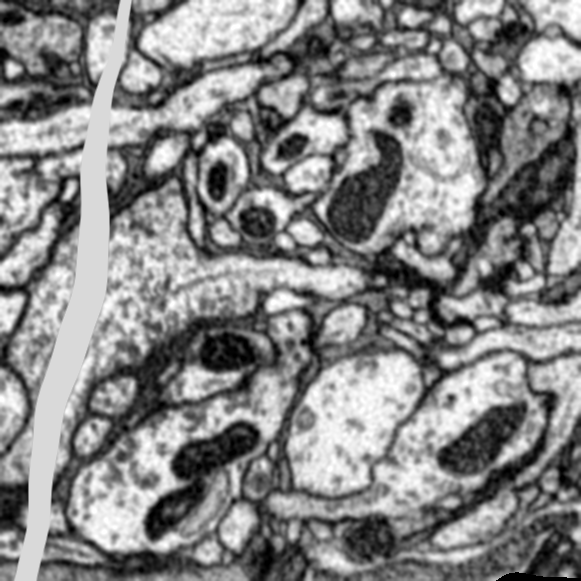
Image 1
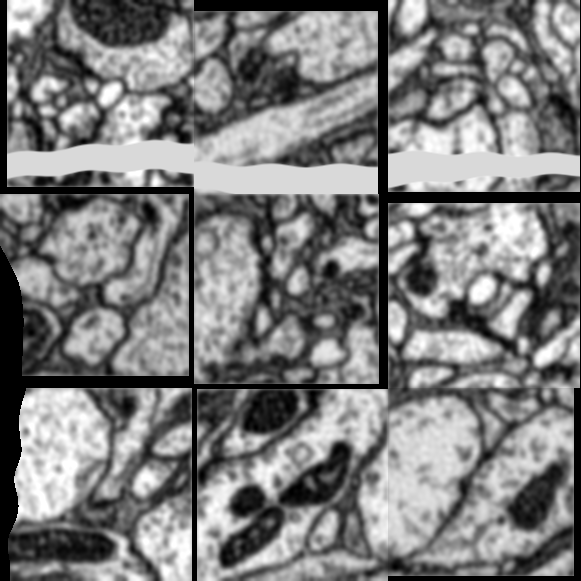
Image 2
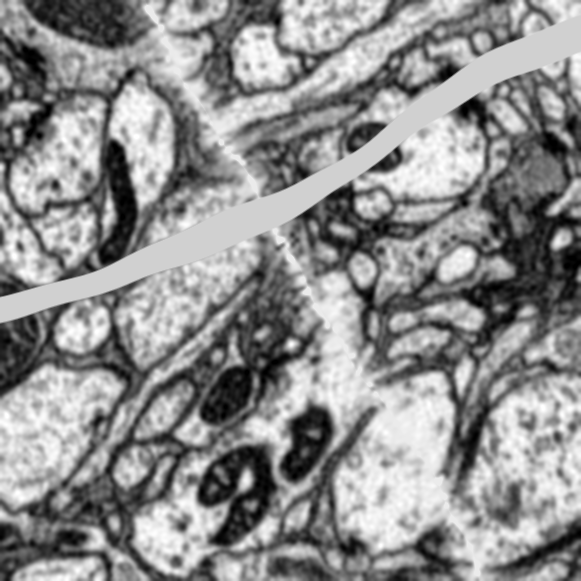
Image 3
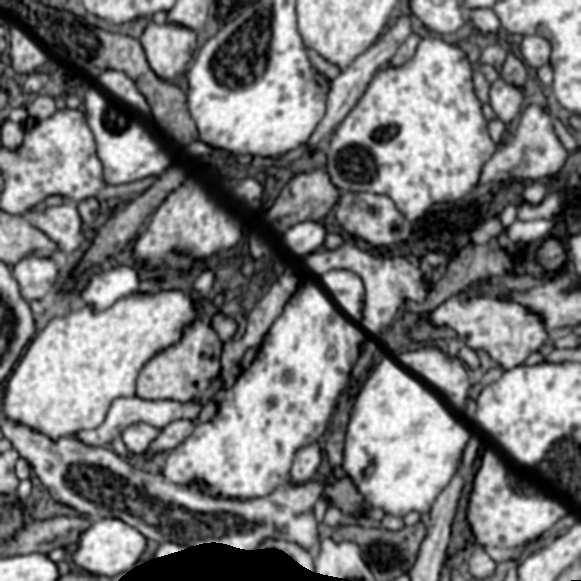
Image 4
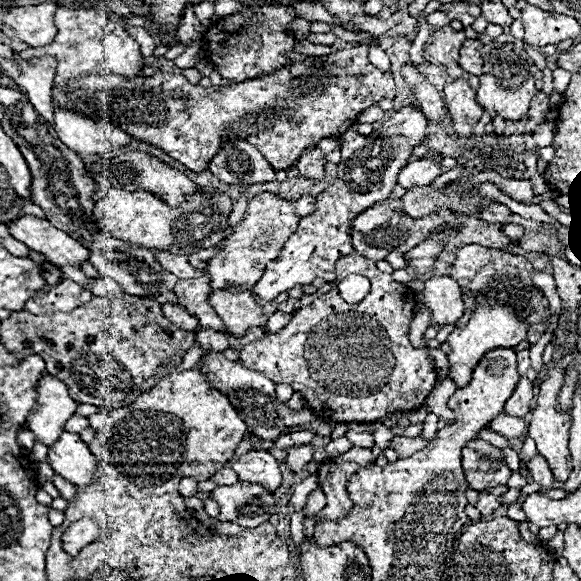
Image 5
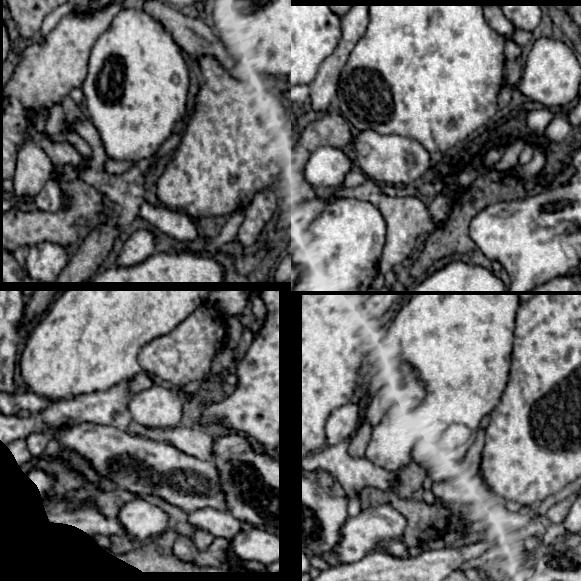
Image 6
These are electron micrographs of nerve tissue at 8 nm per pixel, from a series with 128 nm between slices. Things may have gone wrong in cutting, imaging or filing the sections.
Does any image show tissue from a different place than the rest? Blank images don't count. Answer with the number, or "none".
5

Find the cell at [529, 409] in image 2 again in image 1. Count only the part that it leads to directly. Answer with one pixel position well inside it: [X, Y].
[419, 332]

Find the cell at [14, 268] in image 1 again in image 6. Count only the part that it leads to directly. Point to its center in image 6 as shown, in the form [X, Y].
[136, 88]

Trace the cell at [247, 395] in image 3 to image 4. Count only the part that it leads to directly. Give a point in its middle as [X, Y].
[124, 411]

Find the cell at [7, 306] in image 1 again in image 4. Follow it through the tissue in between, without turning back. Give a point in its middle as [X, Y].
[103, 290]

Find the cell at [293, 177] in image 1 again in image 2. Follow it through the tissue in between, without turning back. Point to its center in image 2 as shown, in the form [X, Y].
[403, 232]

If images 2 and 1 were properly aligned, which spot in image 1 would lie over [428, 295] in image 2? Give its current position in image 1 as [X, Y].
[362, 232]

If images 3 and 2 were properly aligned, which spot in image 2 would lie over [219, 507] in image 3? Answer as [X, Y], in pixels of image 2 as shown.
[250, 510]

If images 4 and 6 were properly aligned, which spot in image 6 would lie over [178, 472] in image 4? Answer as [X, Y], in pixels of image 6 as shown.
[186, 440]

